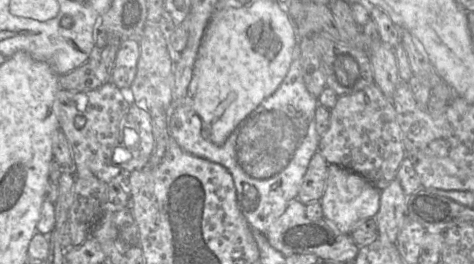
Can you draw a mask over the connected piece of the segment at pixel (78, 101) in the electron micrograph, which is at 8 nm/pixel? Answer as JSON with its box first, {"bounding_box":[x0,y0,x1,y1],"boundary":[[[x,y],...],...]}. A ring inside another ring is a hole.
{"bounding_box":[55,82,132,183],"boundary":[[[106,82],[93,91],[67,91],[60,89],[56,96],[55,113],[59,121],[60,131],[65,135],[72,151],[73,167],[76,176],[82,178],[95,177],[107,183],[121,174],[122,170],[113,164],[112,154],[119,137],[121,123],[126,116],[132,99],[126,91],[122,91],[112,82]],[[82,115],[86,123],[76,128],[74,119]]]}

